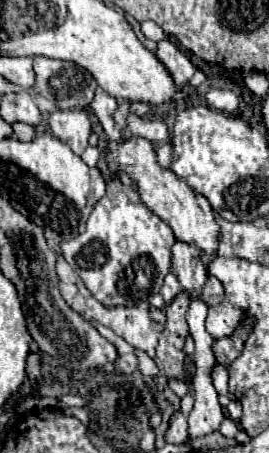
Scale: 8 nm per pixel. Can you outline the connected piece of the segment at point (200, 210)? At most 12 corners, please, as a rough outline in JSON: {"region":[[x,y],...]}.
{"region":[[121,134],[143,204],[179,242],[217,254],[209,202],[157,164],[145,138]]}

